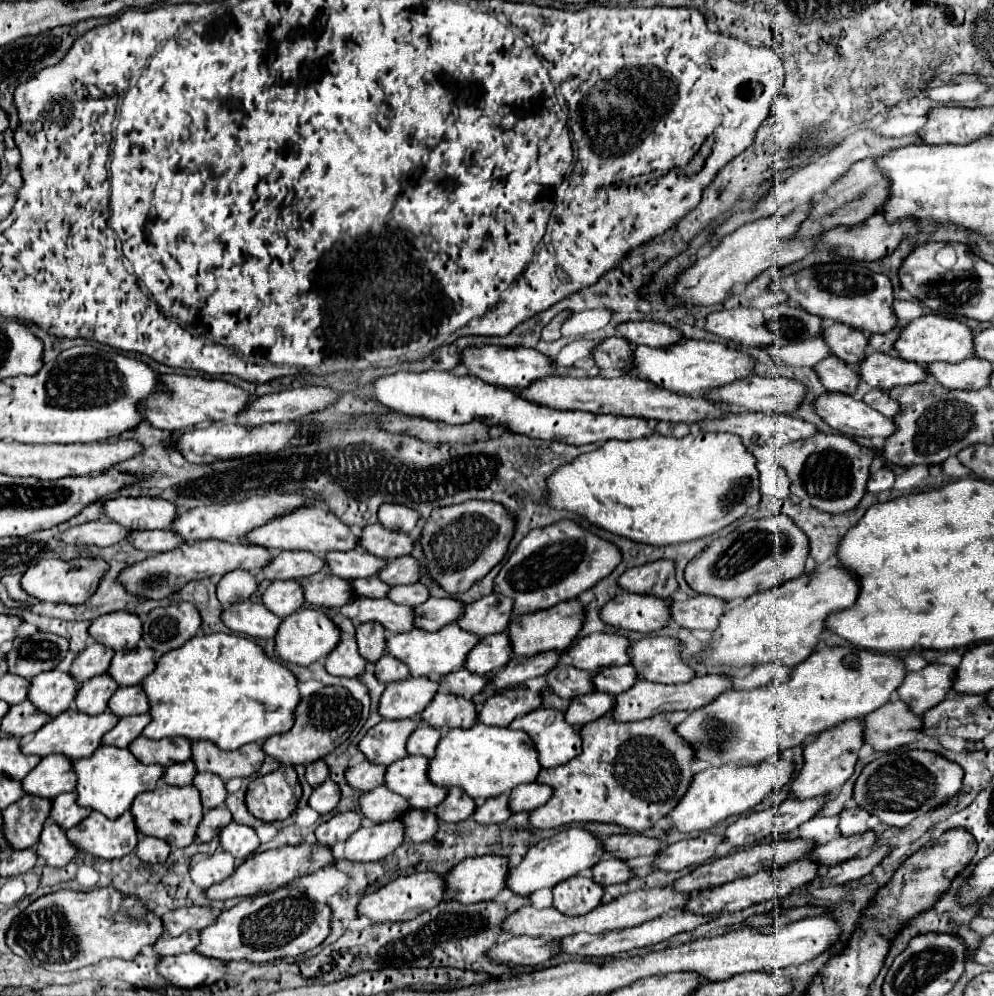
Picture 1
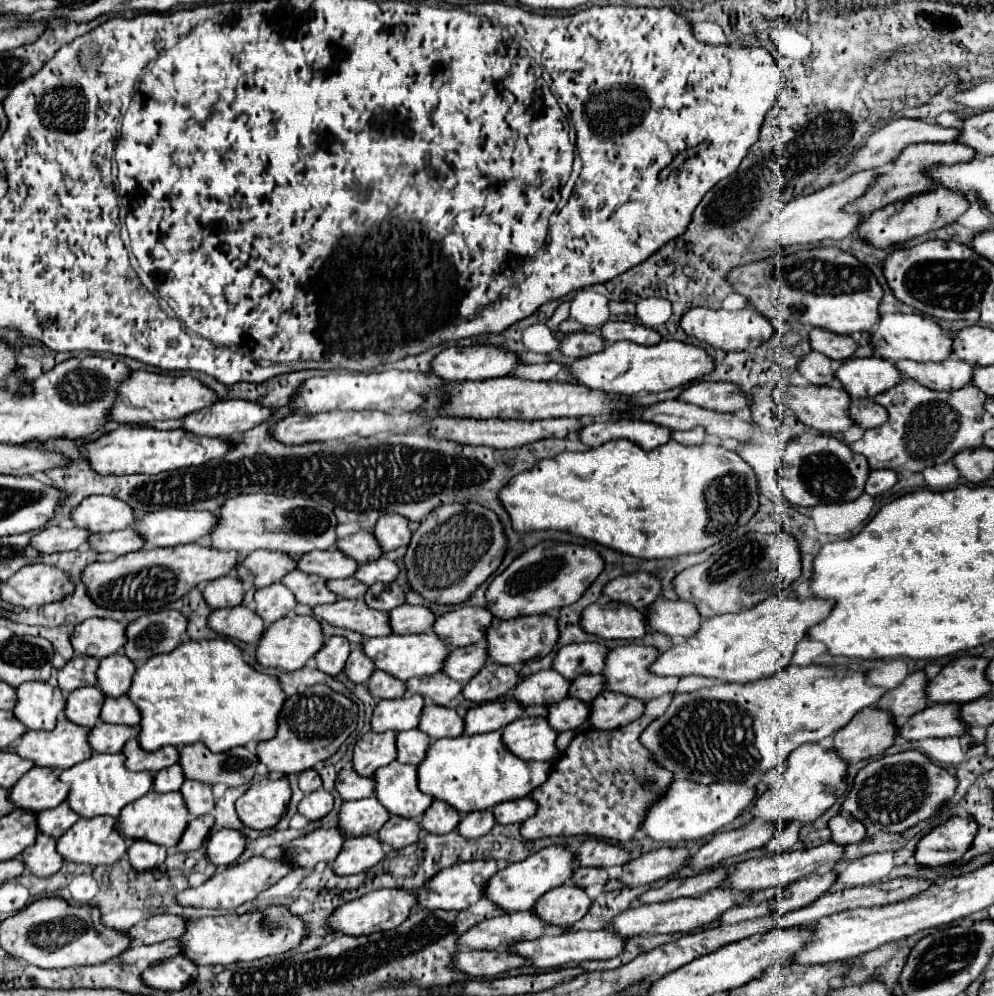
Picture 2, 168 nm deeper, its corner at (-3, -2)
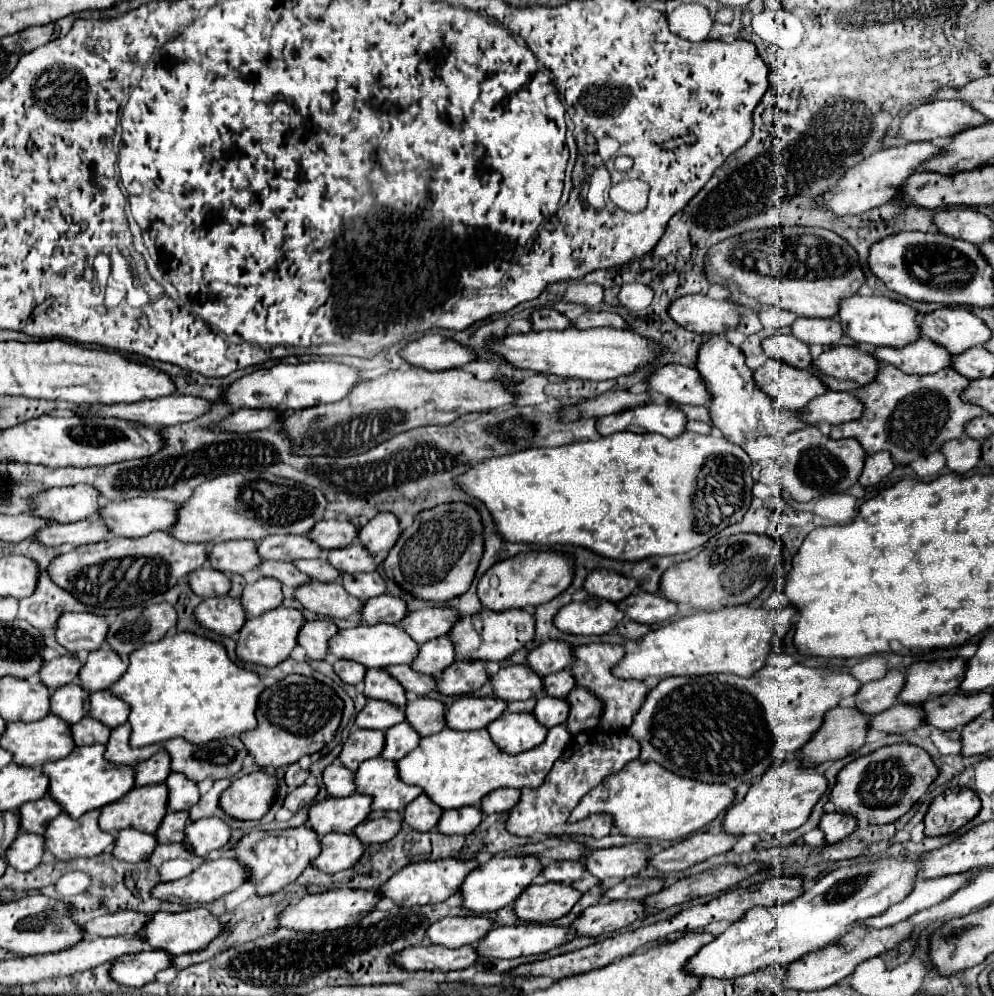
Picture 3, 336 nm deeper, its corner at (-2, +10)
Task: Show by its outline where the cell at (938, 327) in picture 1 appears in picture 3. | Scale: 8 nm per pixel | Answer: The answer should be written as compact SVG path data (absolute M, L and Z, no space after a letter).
M851 296L841 302L839 308L839 320L843 324L843 330L847 336L851 336L859 344L871 344L871 346L891 346L901 348L905 344L913 344L913 340L921 338L921 320L919 312L899 300L883 298L883 296Z

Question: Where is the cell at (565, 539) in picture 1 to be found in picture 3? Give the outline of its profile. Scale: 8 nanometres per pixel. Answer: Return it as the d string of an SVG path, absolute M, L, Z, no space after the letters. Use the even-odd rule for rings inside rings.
M531 550L493 564L479 580L477 594L483 606L501 612L507 608L527 608L545 604L545 600L553 600L553 596L565 592L565 588L569 588L571 582L573 582L573 554L553 552L553 550L547 552ZM493 578L499 582L499 586L491 586Z

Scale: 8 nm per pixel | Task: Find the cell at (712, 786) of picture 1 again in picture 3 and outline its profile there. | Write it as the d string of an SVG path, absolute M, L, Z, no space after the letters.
M631 760L621 772L607 776L597 788L581 798L577 808L571 812L569 822L581 820L589 814L611 814L621 834L633 838L653 840L683 840L691 832L707 826L721 812L725 812L735 800L735 790L727 784L705 784L701 780L685 780L657 762Z

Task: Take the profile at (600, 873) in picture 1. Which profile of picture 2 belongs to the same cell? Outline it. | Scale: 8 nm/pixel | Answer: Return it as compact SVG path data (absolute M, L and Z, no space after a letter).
M576 868L572 878L574 884L578 884L580 888L592 886L592 884L606 884L608 882L608 874L604 868Z

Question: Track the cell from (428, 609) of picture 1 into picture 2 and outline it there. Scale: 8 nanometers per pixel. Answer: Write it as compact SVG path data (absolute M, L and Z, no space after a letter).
M402 604L400 608L392 608L388 612L392 634L424 634L430 632L436 616L426 606L408 606Z

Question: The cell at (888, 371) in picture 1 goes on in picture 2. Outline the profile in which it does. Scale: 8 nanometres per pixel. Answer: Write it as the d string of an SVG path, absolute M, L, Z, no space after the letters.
M878 356L868 358L848 358L834 376L842 382L850 398L874 398L886 388L894 386L902 374L888 360L878 360Z

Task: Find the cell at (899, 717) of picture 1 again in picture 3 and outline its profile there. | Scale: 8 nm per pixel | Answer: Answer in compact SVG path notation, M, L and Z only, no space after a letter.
M837 706L825 714L823 726L809 740L809 744L805 744L799 758L807 766L845 758L865 744L867 732L869 718L863 712L859 712L857 708Z

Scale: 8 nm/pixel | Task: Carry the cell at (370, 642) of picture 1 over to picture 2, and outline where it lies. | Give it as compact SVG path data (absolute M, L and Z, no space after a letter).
M354 646L354 650L350 652L346 666L344 666L344 674L354 682L354 684L364 684L370 674L374 670L370 668L370 660L366 660L366 656L362 656L362 652L358 652L358 646Z

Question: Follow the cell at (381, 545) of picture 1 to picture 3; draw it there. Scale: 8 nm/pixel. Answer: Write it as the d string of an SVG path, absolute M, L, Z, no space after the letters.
M321 520L315 524L315 528L309 532L309 538L315 540L321 548L331 550L331 548L341 548L353 544L357 538L359 528L351 522L339 522L339 520Z

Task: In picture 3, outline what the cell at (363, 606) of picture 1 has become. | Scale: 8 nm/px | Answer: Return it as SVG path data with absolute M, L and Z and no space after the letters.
M315 582L303 584L295 590L295 598L311 612L329 616L329 618L351 618L361 616L363 600L357 600L355 596L349 596L345 588L341 588L339 582Z

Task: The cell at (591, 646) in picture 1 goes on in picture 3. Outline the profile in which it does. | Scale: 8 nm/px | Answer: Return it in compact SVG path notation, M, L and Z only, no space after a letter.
M547 640L529 652L527 664L541 676L565 670L573 664L573 648L565 640Z

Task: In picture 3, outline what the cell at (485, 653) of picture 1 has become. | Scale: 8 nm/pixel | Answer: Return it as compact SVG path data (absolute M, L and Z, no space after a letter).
M443 636L443 638L425 642L419 650L419 656L415 658L415 662L411 666L423 674L439 676L453 662L455 662L455 648L453 648L449 636Z

